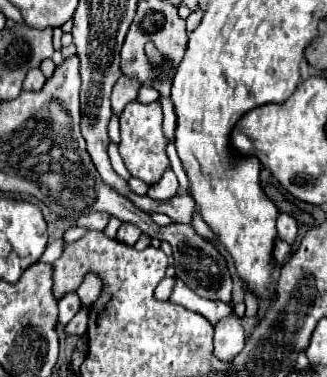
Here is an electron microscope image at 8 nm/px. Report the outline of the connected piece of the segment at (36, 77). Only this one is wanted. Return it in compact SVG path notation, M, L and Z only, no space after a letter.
M34 67L34 69L28 71L28 75L24 79L24 89L26 91L36 91L36 89L40 89L44 85L44 81L46 81L44 73L38 67Z

